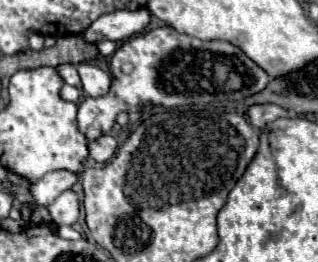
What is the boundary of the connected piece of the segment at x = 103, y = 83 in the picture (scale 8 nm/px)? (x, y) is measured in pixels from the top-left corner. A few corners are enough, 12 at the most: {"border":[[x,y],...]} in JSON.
{"border":[[78,64],[88,96],[104,96],[112,76],[94,64]]}

